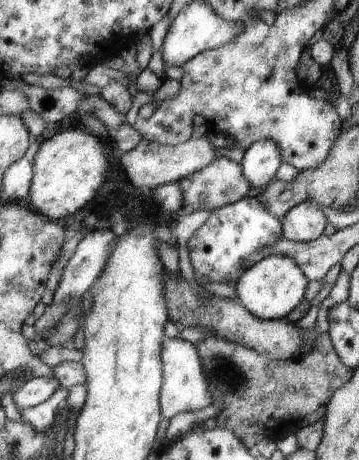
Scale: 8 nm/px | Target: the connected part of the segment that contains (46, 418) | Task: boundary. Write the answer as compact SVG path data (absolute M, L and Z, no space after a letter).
M59 387L59 390L48 401L34 407L19 409L21 419L32 424L38 431L49 430L56 422L55 412L62 407L61 402L65 404L68 394L67 387Z

